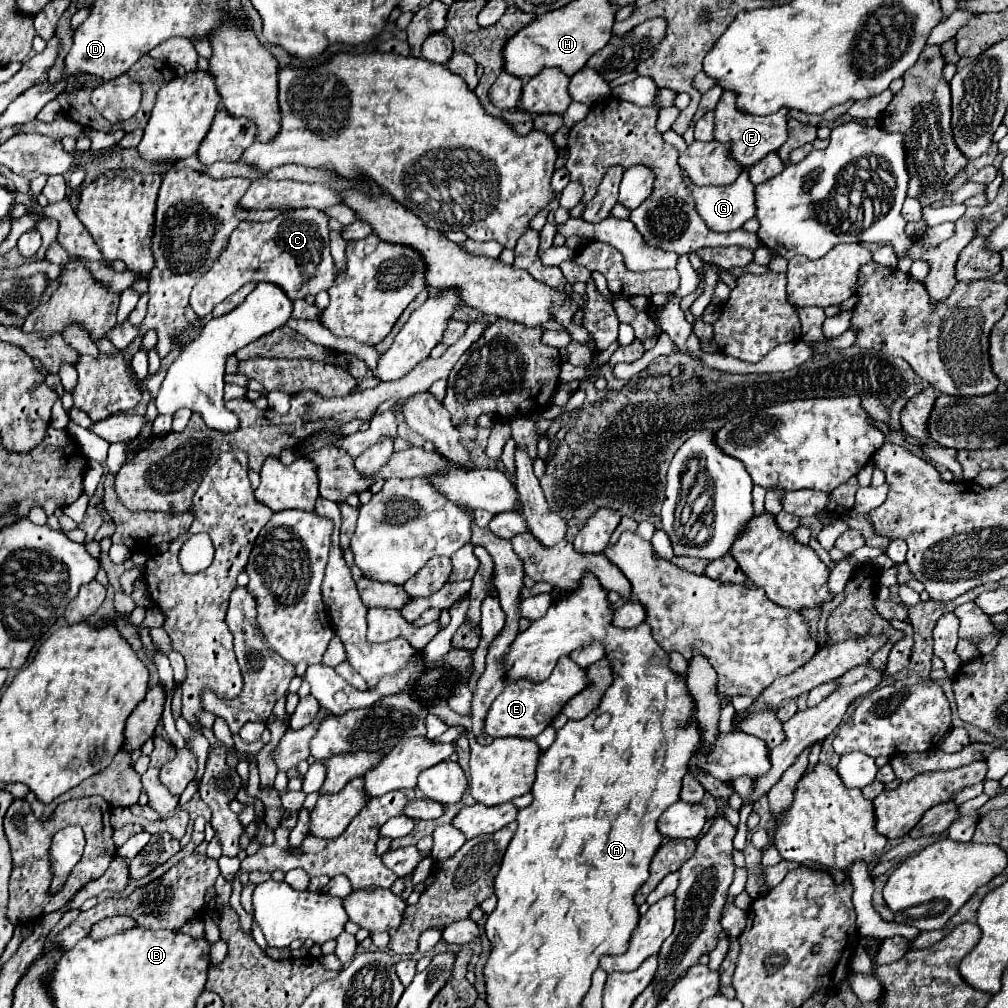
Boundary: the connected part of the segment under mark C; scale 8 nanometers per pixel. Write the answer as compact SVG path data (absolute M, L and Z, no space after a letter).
M287 209L287 213L281 213L279 217L271 221L241 221L237 229L229 237L227 249L219 255L219 259L213 263L213 267L197 281L191 293L191 307L199 317L205 317L211 313L211 309L233 295L239 287L243 287L249 281L269 281L283 289L287 289L289 299L301 299L307 293L317 295L321 289L329 289L335 275L333 275L333 257L329 253L329 215L321 209Z

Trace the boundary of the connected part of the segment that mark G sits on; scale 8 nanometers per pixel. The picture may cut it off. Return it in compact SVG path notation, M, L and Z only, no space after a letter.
M681 169L681 172L685 185L691 189L691 195L695 199L697 213L701 215L701 219L707 223L709 229L713 229L713 231L735 231L735 229L741 229L741 225L747 219L755 217L755 197L753 197L755 185L749 181L747 171L743 171L735 183L725 185L725 187L699 187L699 185L691 183L684 169Z

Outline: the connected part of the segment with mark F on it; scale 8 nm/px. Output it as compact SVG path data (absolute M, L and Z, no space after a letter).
M723 91L717 109L715 109L715 139L721 143L731 141L731 155L743 165L749 167L755 161L761 161L767 153L777 151L787 141L787 111L779 109L771 115L749 115L739 111L737 107L737 95L733 91Z

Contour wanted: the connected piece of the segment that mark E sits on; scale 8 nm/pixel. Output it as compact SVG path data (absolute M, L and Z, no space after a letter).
M561 657L557 661L557 667L553 669L551 677L541 683L533 683L529 679L517 679L505 687L505 691L493 701L487 719L485 719L485 733L491 737L525 737L533 739L537 737L551 721L553 717L563 709L563 705L575 697L579 691L587 685L587 675L583 669L579 669L569 657Z

